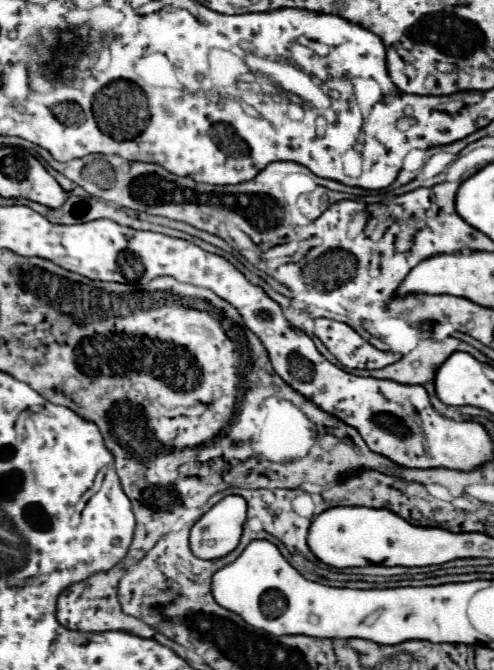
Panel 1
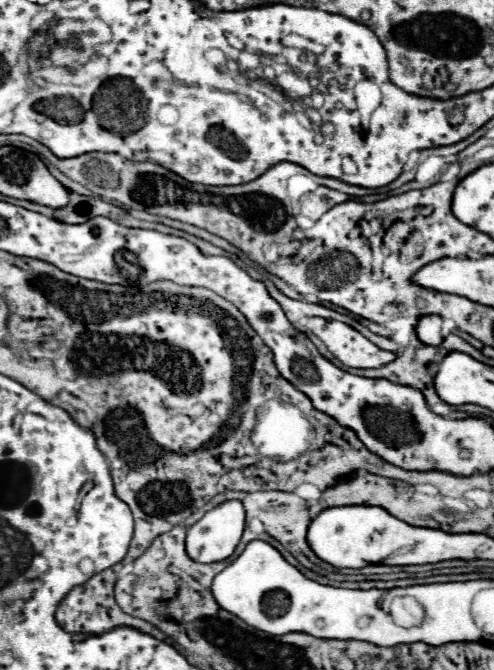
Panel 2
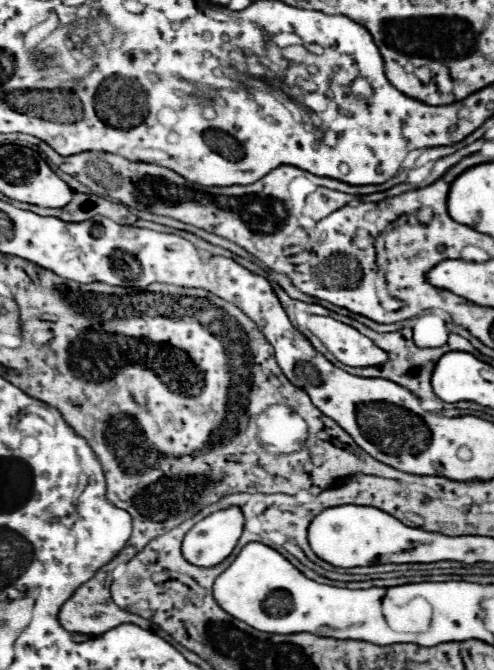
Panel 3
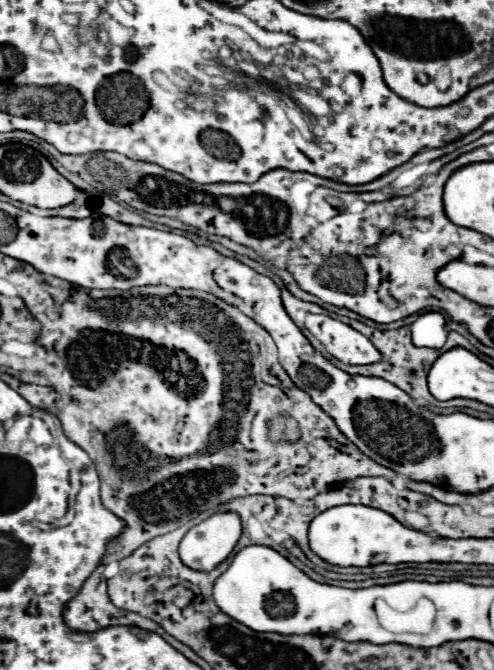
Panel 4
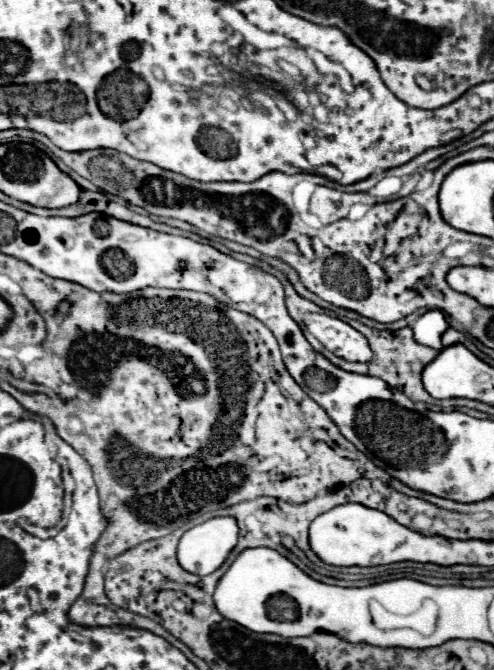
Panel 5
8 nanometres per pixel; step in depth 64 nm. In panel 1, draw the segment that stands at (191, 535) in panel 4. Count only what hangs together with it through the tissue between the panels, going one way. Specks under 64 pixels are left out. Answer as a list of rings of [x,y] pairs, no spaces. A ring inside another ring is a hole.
[[[228,496],[212,506],[190,530],[190,550],[200,560],[216,560],[230,554],[242,536],[246,500]]]

